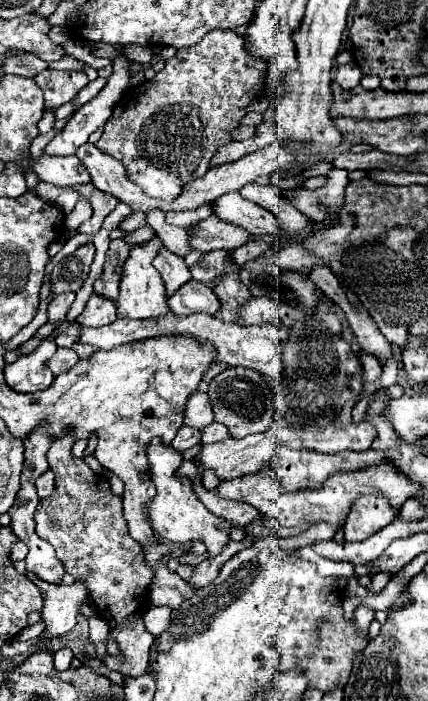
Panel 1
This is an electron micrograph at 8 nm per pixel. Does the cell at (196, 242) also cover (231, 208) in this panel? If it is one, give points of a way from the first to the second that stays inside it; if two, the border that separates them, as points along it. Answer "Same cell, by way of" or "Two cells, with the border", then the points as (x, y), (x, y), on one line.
Two cells, with the border (214, 215), (220, 217), (221, 220), (227, 221), (227, 224), (240, 225), (241, 228), (247, 229), (253, 236), (256, 237)

